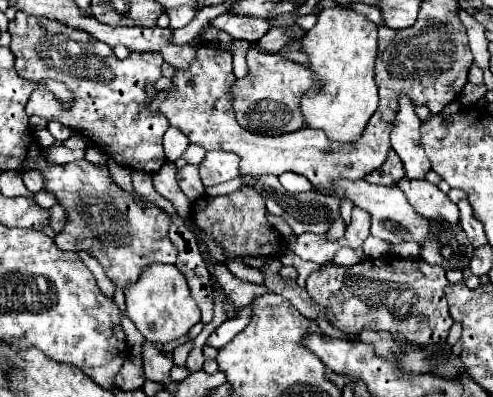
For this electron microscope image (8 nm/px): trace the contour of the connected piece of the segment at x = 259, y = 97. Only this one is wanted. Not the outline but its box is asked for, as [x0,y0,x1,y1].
[229,49,313,135]

